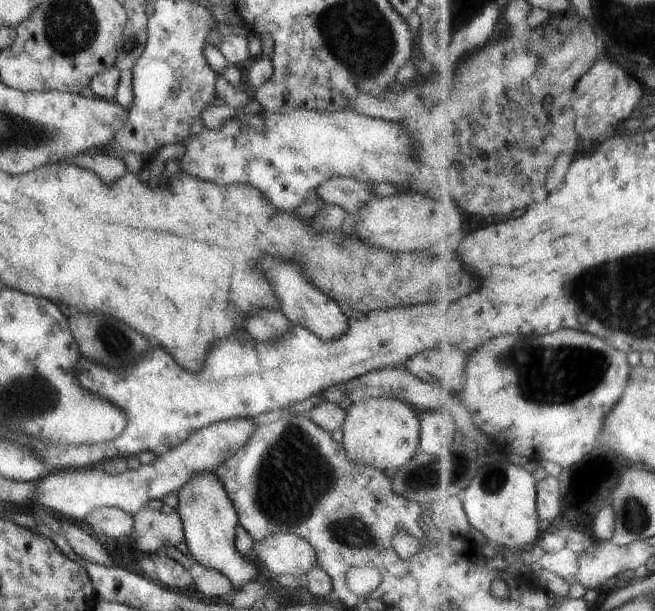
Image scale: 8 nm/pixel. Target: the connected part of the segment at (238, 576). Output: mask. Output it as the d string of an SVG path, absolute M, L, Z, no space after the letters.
M200 472L194 474L188 482L182 484L179 493L178 516L183 524L184 541L190 550L189 555L206 568L212 568L224 574L232 583L233 588L240 588L256 579L259 573L257 563L246 560L235 549L235 534L238 519L236 509L220 484L220 478L215 472Z

